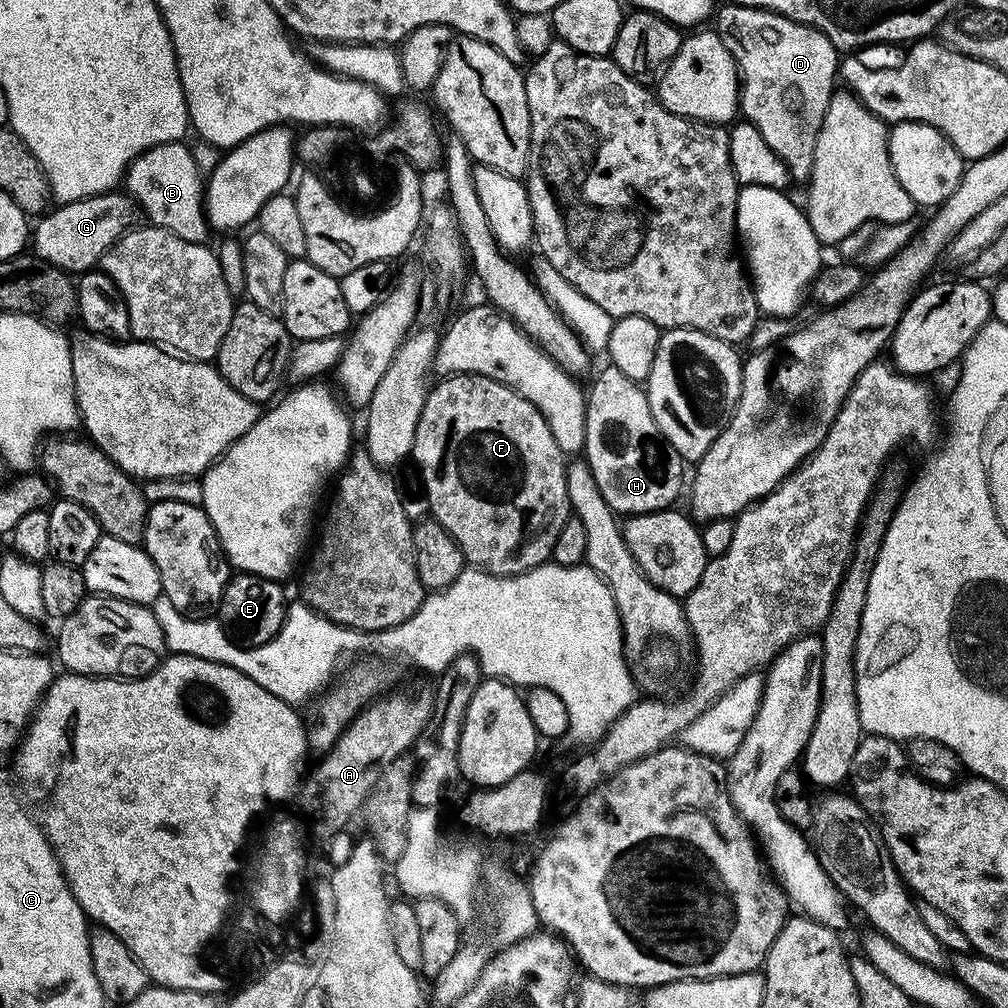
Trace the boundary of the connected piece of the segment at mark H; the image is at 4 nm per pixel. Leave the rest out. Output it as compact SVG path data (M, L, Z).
M605 366L596 376L596 381L586 392L586 442L582 453L594 474L594 482L598 482L598 490L602 498L606 498L612 511L628 516L640 516L644 512L662 512L673 507L680 487L685 487L686 462L670 446L668 439L660 433L654 422L654 414L650 414L650 402L645 389L637 381L626 378L622 370Z

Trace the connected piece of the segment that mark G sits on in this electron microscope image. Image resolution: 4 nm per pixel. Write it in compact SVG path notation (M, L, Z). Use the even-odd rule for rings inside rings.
M124 190L103 192L78 202L60 204L45 211L35 221L30 232L30 248L35 256L69 274L79 274L95 269L100 259L126 233L137 227L142 213L140 205Z

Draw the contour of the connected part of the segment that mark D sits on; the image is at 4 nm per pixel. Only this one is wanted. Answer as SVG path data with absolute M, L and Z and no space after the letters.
M728 2L719 12L720 9L714 16L714 30L720 36L726 37L730 54L740 71L740 112L743 119L754 125L762 138L766 138L766 146L774 150L791 179L793 176L801 182L811 180L814 146L822 130L822 118L826 118L826 106L830 106L838 88L838 49L815 26L795 24L793 20L783 18L744 20L744 16L753 15L754 9L750 6L738 6L734 2Z

